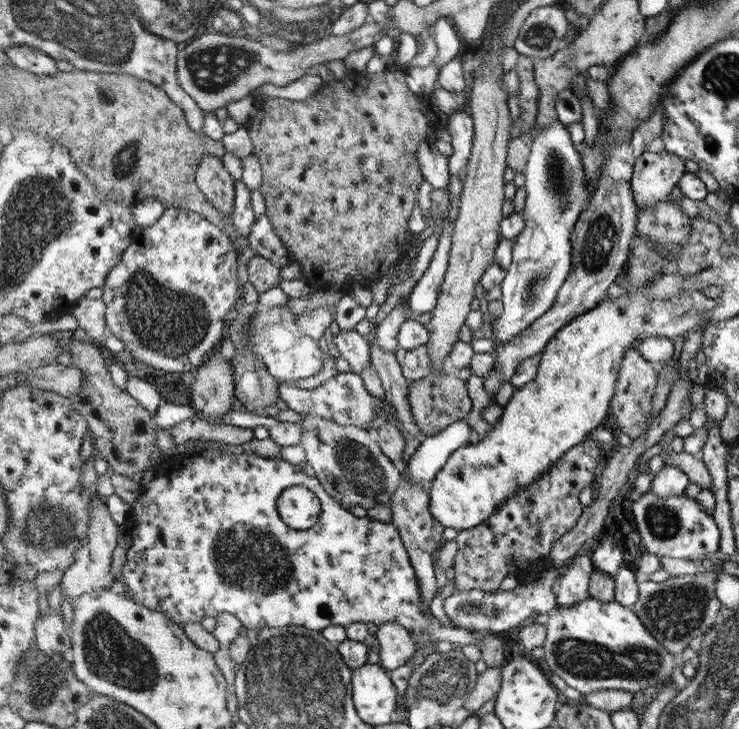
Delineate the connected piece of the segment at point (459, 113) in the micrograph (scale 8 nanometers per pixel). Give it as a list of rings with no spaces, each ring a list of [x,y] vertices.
[[[462,109],[455,110],[448,117],[446,129],[450,133],[454,150],[449,159],[448,171],[454,176],[459,175],[469,162],[474,144],[474,127],[472,117]]]

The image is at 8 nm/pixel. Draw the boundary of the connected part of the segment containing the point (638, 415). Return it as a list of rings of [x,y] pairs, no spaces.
[[[631,348],[622,359],[618,372],[617,392],[610,403],[611,412],[615,418],[614,428],[619,428],[634,441],[646,433],[647,426],[653,420],[649,416],[652,414],[652,396],[657,384],[657,371],[654,364],[640,354],[638,348]]]

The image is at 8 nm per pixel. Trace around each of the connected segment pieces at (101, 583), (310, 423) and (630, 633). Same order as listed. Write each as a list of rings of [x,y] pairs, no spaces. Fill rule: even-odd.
[[[98,491],[93,496],[91,515],[93,520],[91,520],[91,529],[89,536],[87,536],[87,545],[79,551],[76,558],[77,563],[66,571],[61,583],[63,598],[69,598],[74,606],[79,598],[89,592],[102,588],[117,588],[117,578],[112,574],[112,570],[114,570],[114,550],[118,546],[118,533],[122,526],[116,524],[112,514],[110,514],[110,508],[106,505],[106,499]]]
[[[301,413],[302,422],[296,422],[302,426],[301,445],[306,452],[306,461],[315,470],[315,476],[324,486],[324,490],[337,500],[346,509],[357,509],[359,507],[372,508],[377,504],[388,505],[392,495],[398,488],[401,479],[399,465],[392,462],[379,447],[374,434],[366,429],[360,429],[356,426],[340,426],[336,422],[324,420],[313,414]]]
[[[589,596],[578,604],[564,608],[557,607],[549,614],[549,620],[545,626],[547,636],[543,648],[546,654],[543,658],[548,668],[564,680],[568,687],[580,691],[582,696],[607,689],[619,689],[638,694],[645,691],[648,686],[659,687],[662,682],[671,678],[672,671],[676,667],[675,656],[668,650],[664,650],[662,644],[650,635],[633,609],[616,600],[604,602]]]

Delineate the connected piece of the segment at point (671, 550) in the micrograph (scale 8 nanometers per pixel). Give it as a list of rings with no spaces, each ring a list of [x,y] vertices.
[[[650,489],[649,492],[642,494],[640,499],[633,502],[632,512],[640,534],[642,549],[644,552],[656,555],[658,558],[665,556],[666,558],[692,560],[694,558],[701,558],[705,554],[712,554],[720,548],[721,534],[716,521],[712,518],[712,514],[705,512],[696,499],[686,497],[685,492],[680,496],[662,498],[653,494]]]

